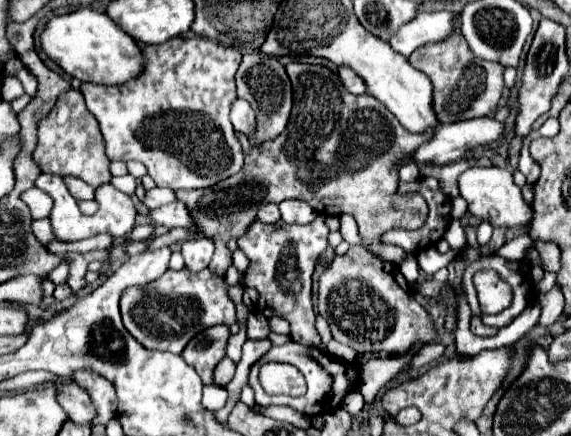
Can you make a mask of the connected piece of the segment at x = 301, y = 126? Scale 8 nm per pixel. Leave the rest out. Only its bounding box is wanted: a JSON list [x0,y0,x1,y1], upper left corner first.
[176,62,432,278]

